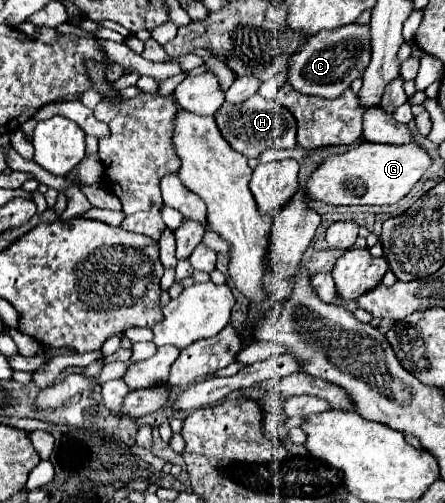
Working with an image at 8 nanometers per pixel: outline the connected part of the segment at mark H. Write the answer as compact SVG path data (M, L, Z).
M252 95L250 99L246 99L240 105L232 105L232 103L224 103L220 107L220 111L214 115L216 125L220 127L224 139L232 145L232 149L236 149L238 153L246 155L246 157L258 157L262 151L270 149L270 147L278 147L278 149L294 149L296 147L296 121L294 115L282 107L276 99L264 99L262 95Z

